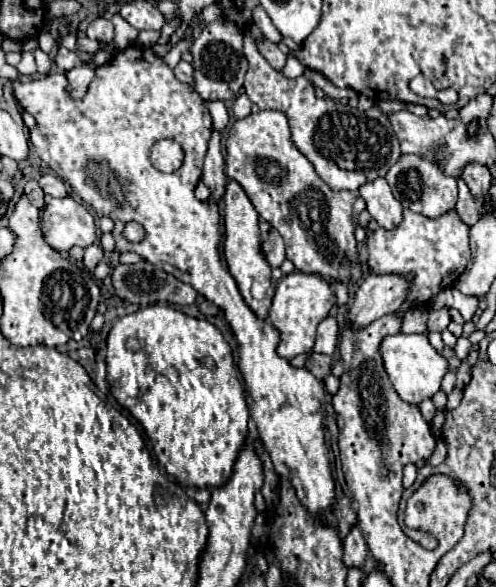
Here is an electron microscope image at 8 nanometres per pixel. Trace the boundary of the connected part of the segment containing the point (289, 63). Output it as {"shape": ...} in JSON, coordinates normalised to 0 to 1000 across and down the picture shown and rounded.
{"shape":[[[581,97],[577,101],[577,114],[569,114],[565,124],[577,128],[577,131],[601,131],[601,128],[613,124],[613,114],[609,114],[609,107],[597,97]]]}

